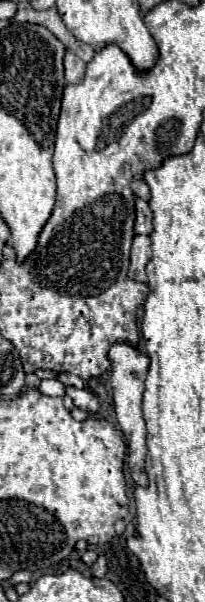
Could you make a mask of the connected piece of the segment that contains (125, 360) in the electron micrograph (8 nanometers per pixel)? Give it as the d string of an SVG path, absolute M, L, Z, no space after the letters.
M119 342L109 350L111 360L111 390L113 390L113 402L115 402L115 414L119 420L119 426L127 438L129 446L129 468L133 474L135 484L147 486L147 476L143 472L143 460L147 456L147 444L145 444L145 420L141 414L141 402L145 392L145 374L149 368L149 358L129 342Z

